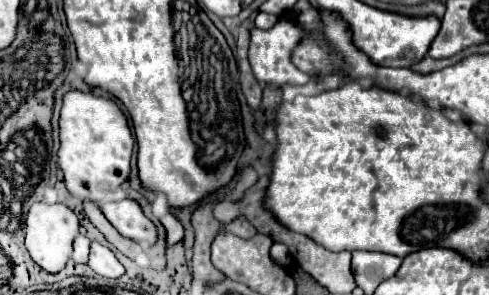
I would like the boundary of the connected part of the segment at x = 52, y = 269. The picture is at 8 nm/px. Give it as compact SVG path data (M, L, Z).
M34 203L24 219L26 225L26 247L30 257L48 273L58 273L68 257L72 255L72 241L78 235L78 217L72 209L62 203L48 205L48 203Z

